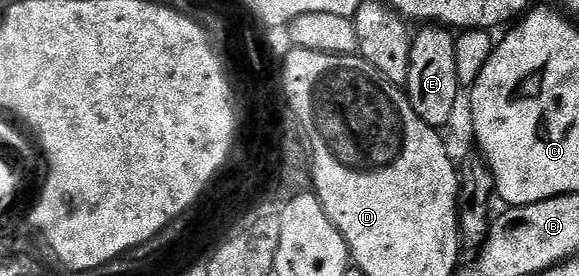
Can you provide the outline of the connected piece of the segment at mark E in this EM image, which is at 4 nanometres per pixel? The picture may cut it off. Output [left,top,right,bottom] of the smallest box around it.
[405,28,461,128]

